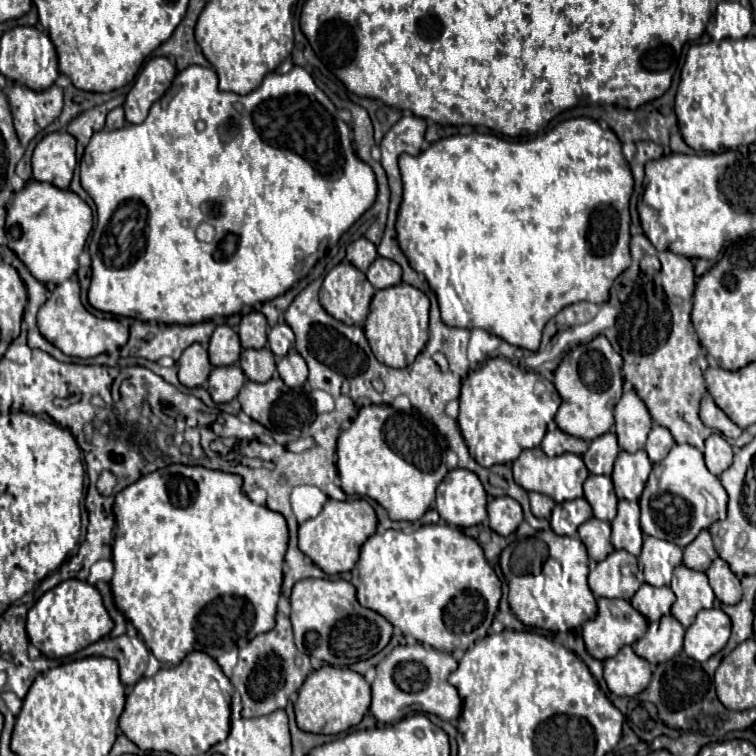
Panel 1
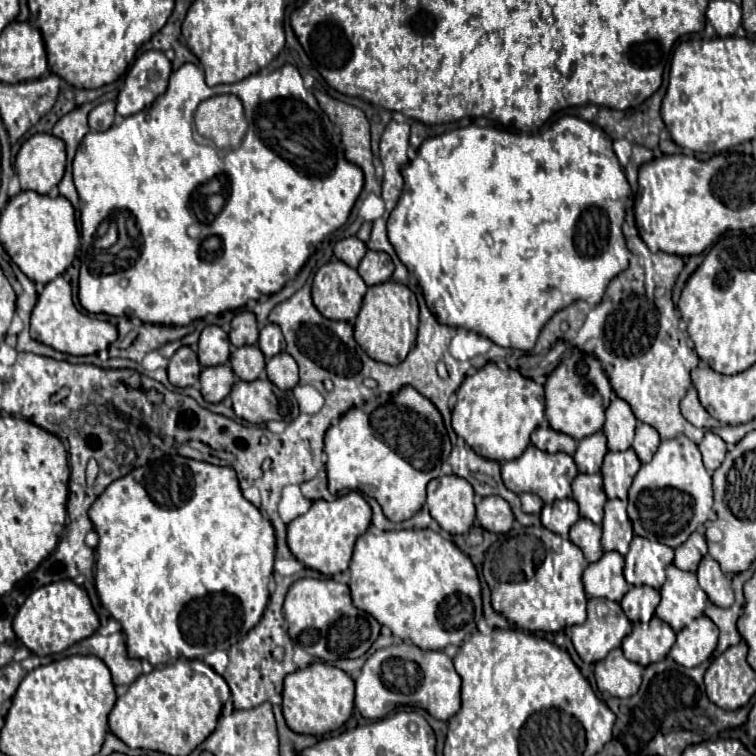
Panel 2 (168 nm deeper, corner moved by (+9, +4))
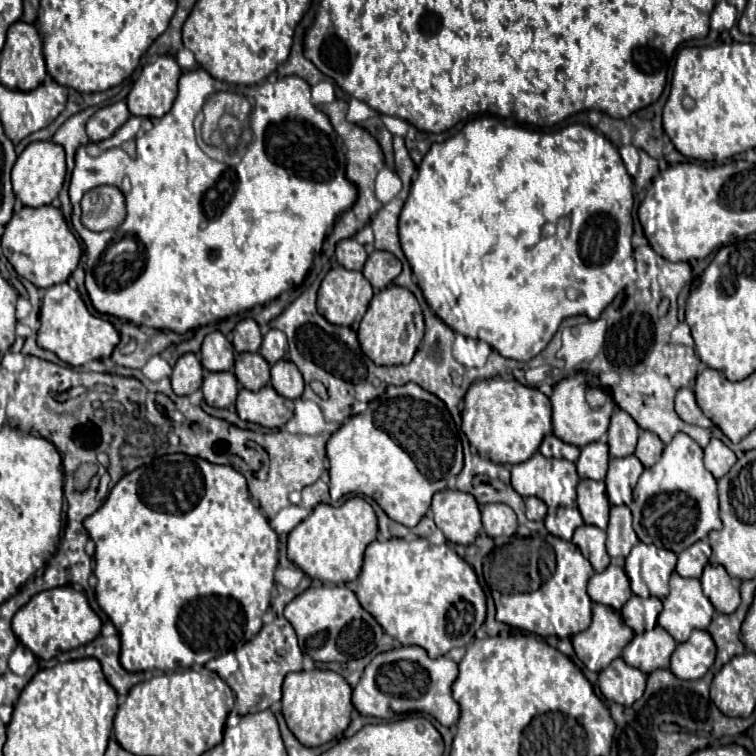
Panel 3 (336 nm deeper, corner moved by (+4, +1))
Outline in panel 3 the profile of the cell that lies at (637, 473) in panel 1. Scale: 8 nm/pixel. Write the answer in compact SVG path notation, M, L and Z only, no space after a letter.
M636 455L624 459L610 459L610 469L606 477L606 493L610 505L630 505L632 489L642 475L644 465Z

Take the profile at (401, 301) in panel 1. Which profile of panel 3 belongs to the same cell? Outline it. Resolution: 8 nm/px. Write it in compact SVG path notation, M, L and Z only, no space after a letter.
M388 285L386 289L378 291L372 297L372 305L368 307L368 313L364 315L358 329L360 347L376 365L410 363L422 341L422 335L424 335L424 317L416 297L408 289L396 285Z

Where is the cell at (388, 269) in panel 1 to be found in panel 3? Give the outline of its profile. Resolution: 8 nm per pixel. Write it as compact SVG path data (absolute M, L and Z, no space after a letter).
M374 251L368 257L362 273L364 273L364 277L368 277L368 281L374 289L384 289L394 277L400 275L400 269L402 269L400 261L392 253Z

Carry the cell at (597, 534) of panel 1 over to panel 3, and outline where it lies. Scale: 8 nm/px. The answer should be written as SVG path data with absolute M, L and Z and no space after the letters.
M582 525L580 529L576 529L572 541L592 563L596 573L602 573L610 565L610 557L606 553L606 533L602 529L596 529L594 525Z

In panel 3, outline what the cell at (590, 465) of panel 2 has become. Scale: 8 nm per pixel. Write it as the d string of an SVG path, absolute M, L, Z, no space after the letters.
M604 441L588 443L586 447L582 447L580 457L576 461L580 479L604 481L608 471L608 461L610 461L610 455L608 455L608 445Z

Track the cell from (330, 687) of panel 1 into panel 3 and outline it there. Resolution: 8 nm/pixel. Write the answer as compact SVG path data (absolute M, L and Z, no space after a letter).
M334 671L288 673L282 685L282 715L294 737L306 747L318 747L342 735L350 723L352 687Z

